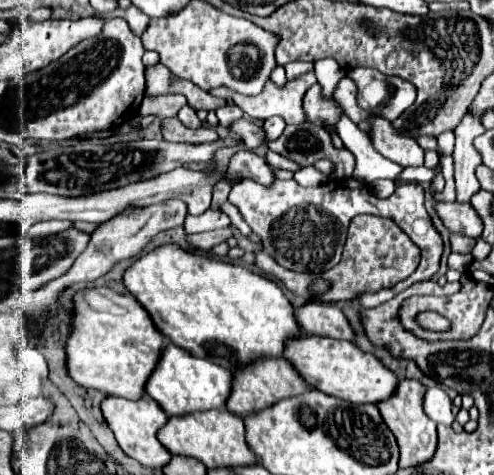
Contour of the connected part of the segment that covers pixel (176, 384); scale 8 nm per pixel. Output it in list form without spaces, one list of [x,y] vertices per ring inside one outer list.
[[[168,341],[164,343],[160,361],[148,377],[144,389],[154,401],[158,401],[166,415],[186,415],[194,411],[222,409],[232,389],[232,375],[224,367],[218,367],[206,359],[198,359],[186,349]]]

